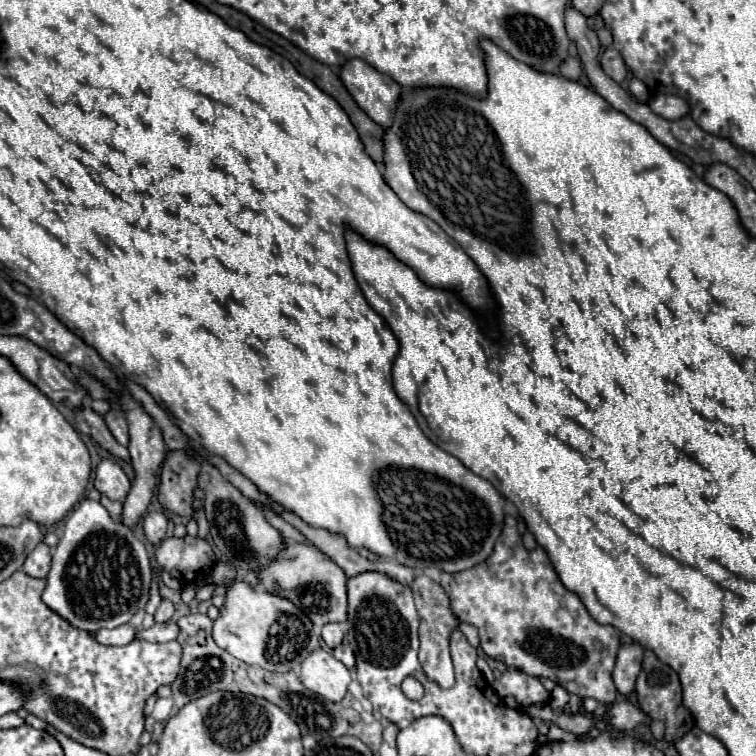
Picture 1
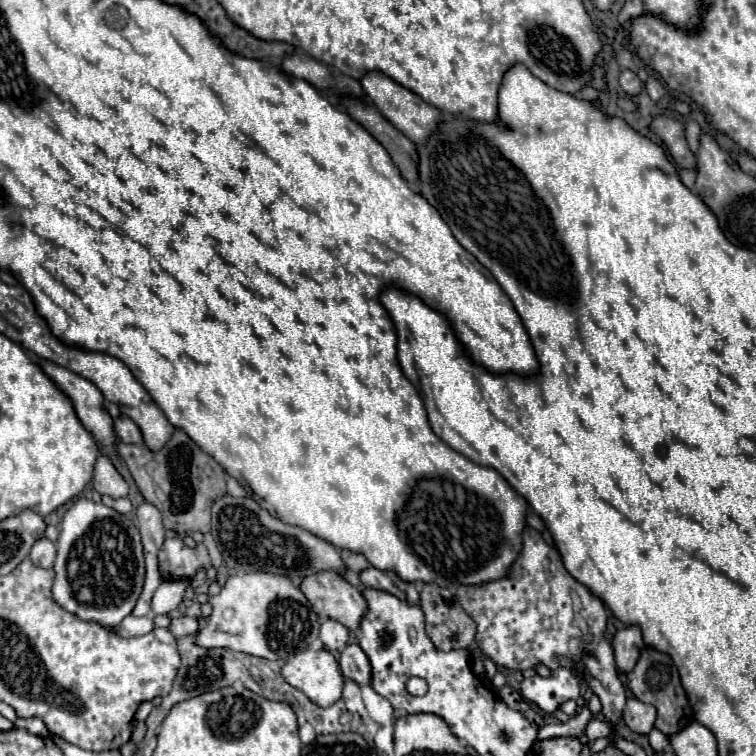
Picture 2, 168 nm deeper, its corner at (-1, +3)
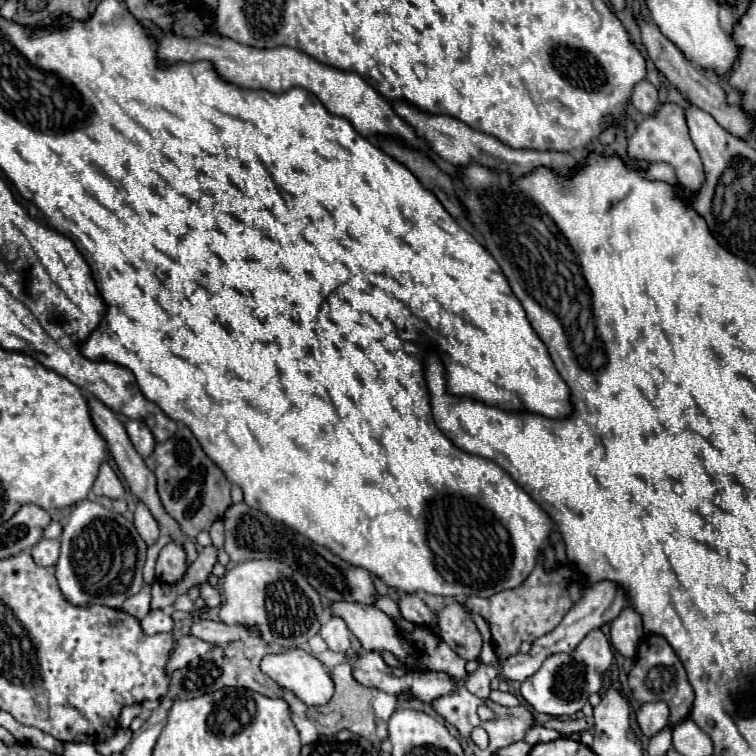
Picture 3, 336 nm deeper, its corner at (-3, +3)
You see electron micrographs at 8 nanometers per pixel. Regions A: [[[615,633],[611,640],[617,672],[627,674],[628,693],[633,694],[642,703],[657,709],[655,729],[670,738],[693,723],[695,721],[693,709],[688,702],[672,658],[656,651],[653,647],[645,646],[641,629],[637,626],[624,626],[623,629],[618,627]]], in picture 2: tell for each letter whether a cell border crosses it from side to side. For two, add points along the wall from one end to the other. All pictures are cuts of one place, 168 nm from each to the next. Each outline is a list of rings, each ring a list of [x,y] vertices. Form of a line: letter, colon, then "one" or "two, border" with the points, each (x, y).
A: two, border (645, 646), (637, 660), (627, 674)

